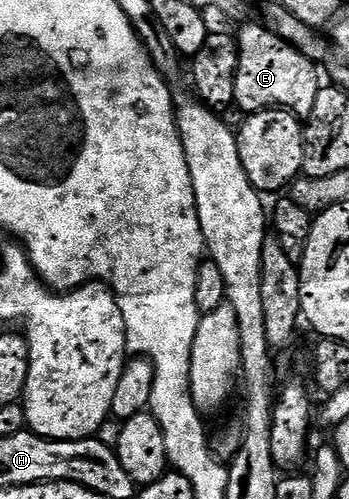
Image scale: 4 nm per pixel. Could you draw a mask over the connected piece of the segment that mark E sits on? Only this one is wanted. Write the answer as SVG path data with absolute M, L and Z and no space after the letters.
M247 25L237 33L239 66L235 105L247 115L262 109L289 109L296 117L306 119L311 116L321 88L316 62L292 47L274 28L263 25Z

